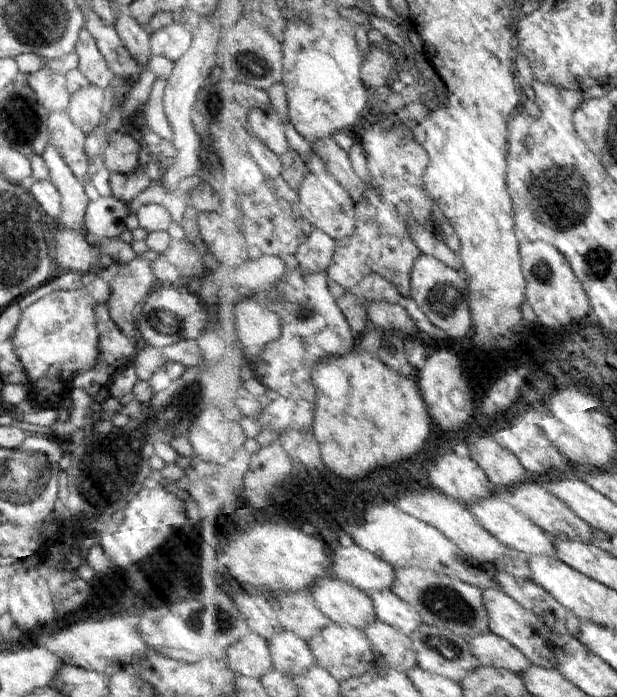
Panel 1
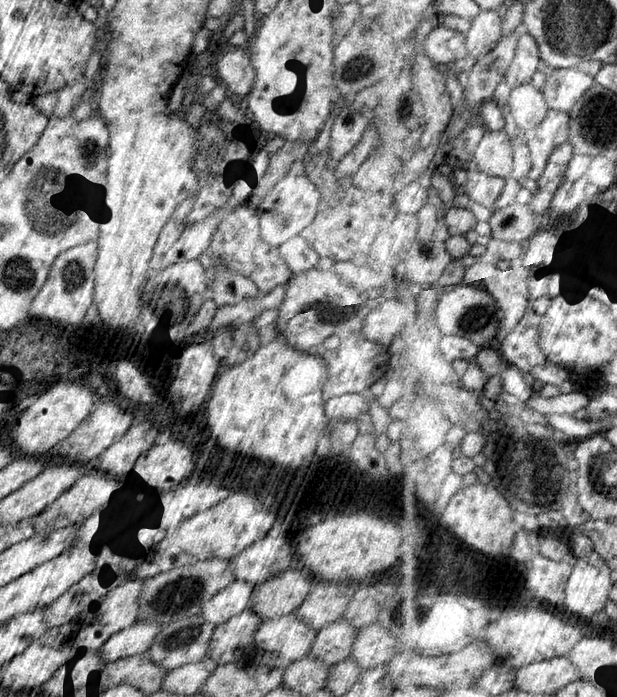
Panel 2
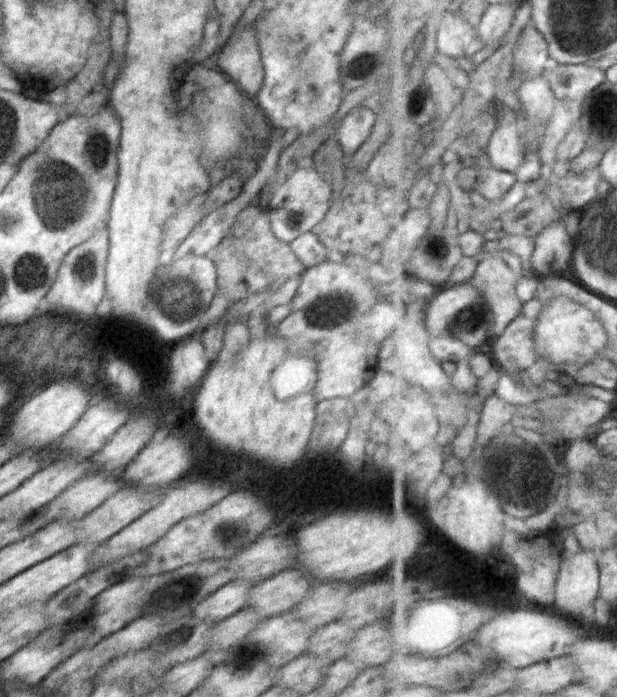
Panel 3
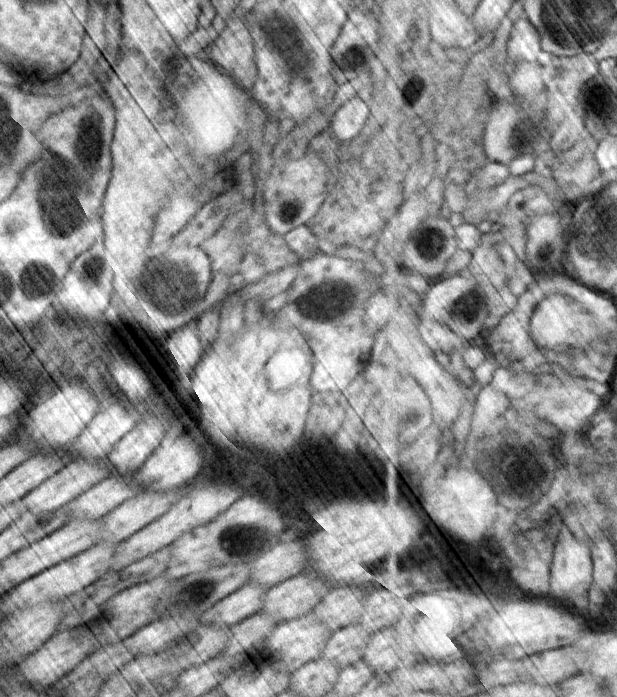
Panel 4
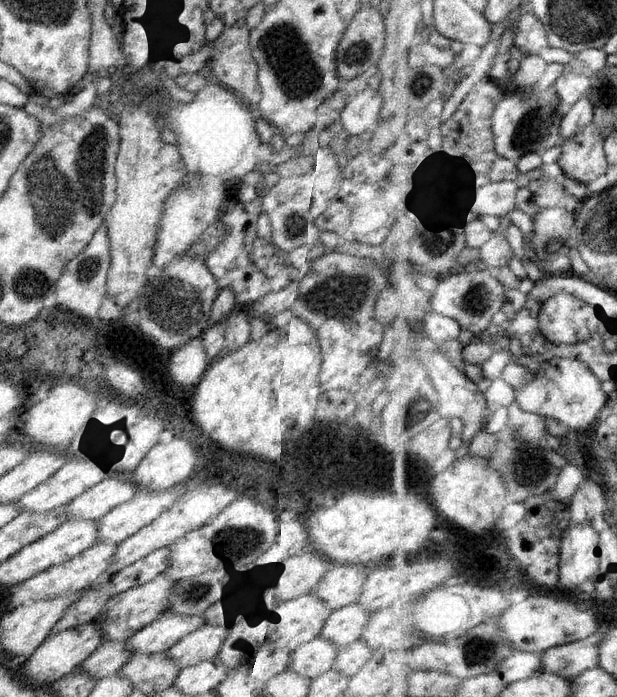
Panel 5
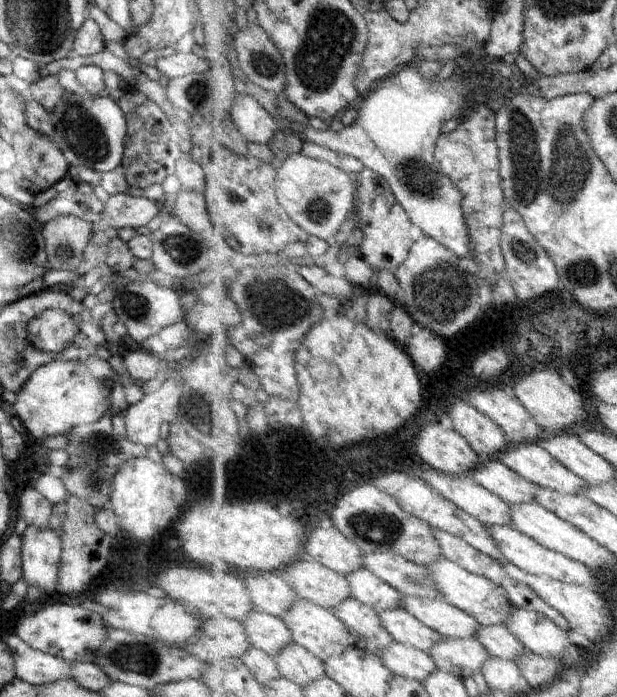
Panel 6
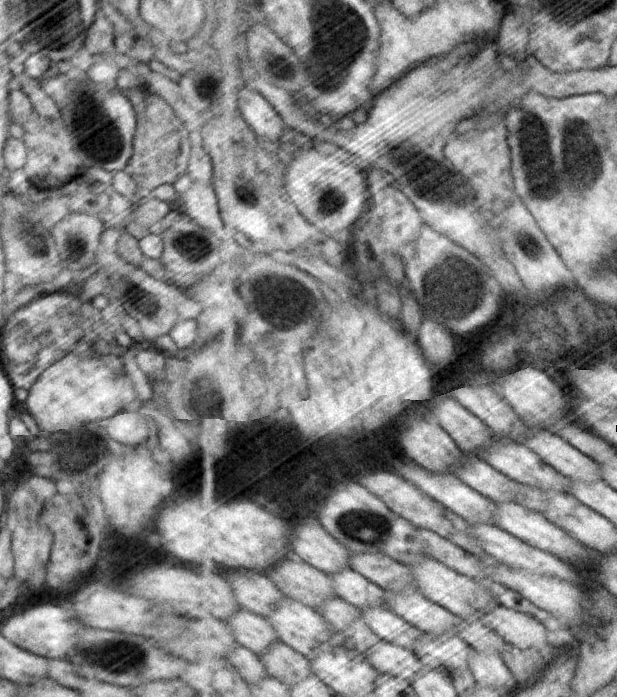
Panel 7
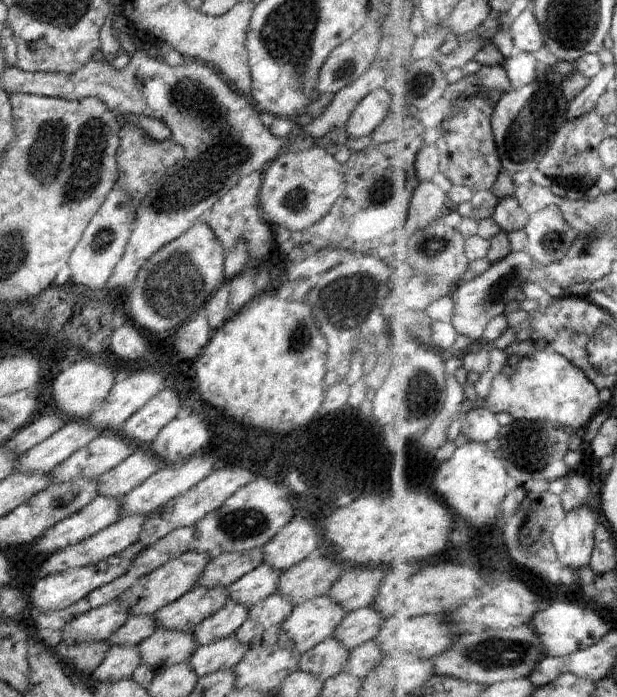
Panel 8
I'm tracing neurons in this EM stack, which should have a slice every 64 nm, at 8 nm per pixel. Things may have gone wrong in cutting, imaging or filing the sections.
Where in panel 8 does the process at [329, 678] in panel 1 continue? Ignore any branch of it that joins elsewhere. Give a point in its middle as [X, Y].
[328, 659]

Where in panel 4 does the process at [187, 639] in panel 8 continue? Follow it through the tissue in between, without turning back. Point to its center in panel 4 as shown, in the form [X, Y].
[154, 674]

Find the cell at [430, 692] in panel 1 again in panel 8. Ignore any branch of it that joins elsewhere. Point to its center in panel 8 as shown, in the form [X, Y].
[223, 655]

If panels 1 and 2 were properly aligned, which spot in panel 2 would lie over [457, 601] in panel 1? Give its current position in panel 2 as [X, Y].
[160, 596]

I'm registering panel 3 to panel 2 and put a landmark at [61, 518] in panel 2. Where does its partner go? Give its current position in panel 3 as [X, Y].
[51, 521]

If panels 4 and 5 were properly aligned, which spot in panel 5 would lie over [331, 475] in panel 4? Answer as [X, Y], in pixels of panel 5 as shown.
[339, 471]

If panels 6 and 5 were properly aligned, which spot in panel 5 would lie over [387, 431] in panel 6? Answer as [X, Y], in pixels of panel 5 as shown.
[227, 442]

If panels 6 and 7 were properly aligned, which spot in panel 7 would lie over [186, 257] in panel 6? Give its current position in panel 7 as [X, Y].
[197, 256]

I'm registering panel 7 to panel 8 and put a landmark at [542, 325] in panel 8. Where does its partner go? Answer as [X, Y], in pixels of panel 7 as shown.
[85, 324]

